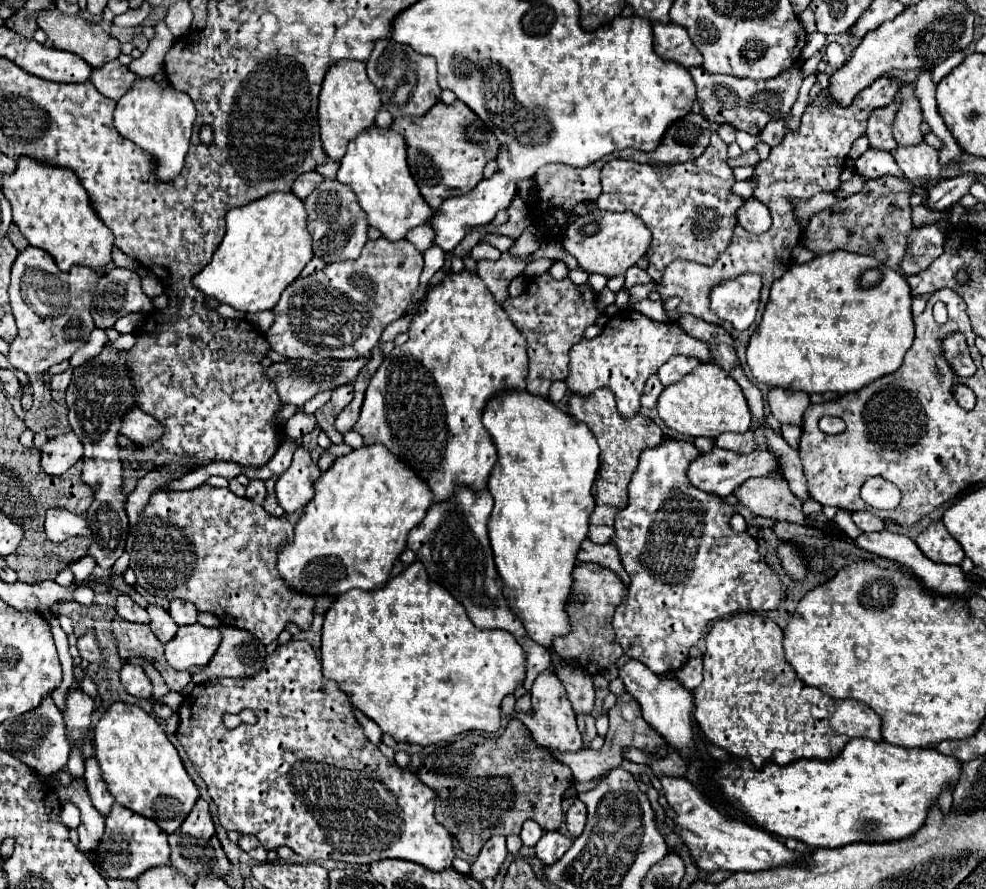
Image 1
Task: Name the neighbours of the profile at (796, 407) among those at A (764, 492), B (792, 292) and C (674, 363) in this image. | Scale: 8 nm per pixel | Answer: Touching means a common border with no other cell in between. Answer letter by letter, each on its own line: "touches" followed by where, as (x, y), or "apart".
A: apart
B: touches (790, 388)
C: apart

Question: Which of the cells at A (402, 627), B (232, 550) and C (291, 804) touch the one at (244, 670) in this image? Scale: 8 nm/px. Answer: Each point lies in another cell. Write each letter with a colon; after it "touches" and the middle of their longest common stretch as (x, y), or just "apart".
A: apart
B: touches (248, 632)
C: touches (234, 677)

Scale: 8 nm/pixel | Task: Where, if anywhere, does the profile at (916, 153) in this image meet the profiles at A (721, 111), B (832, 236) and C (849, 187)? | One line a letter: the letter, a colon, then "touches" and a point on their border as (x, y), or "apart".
A: apart
B: touches (914, 180)
C: apart

